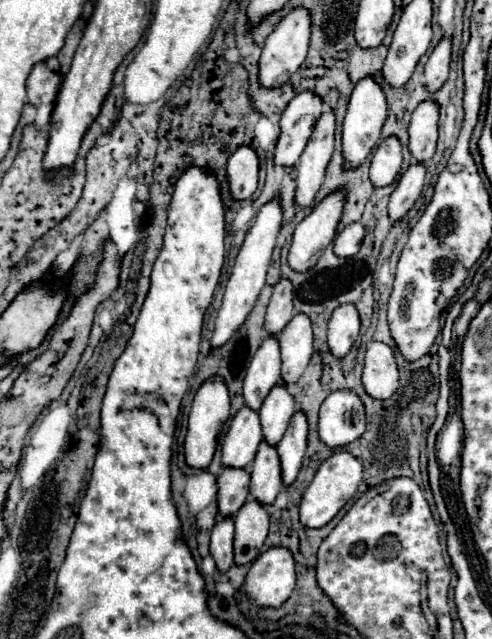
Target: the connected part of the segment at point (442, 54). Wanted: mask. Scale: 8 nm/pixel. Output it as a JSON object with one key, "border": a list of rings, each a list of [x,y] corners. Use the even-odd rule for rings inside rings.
{"border":[[[444,38],[428,56],[428,62],[424,66],[426,88],[430,94],[442,88],[442,84],[448,78],[448,68],[450,68],[450,38]]]}

